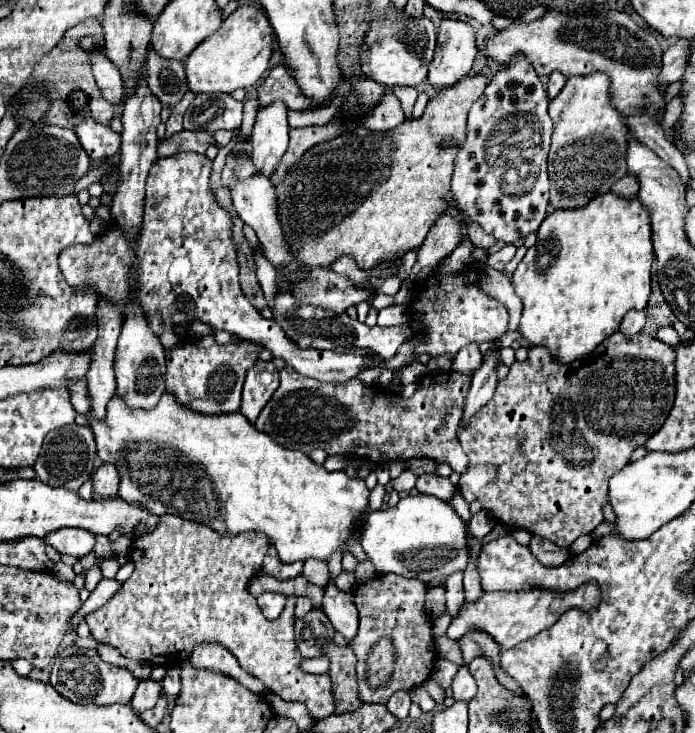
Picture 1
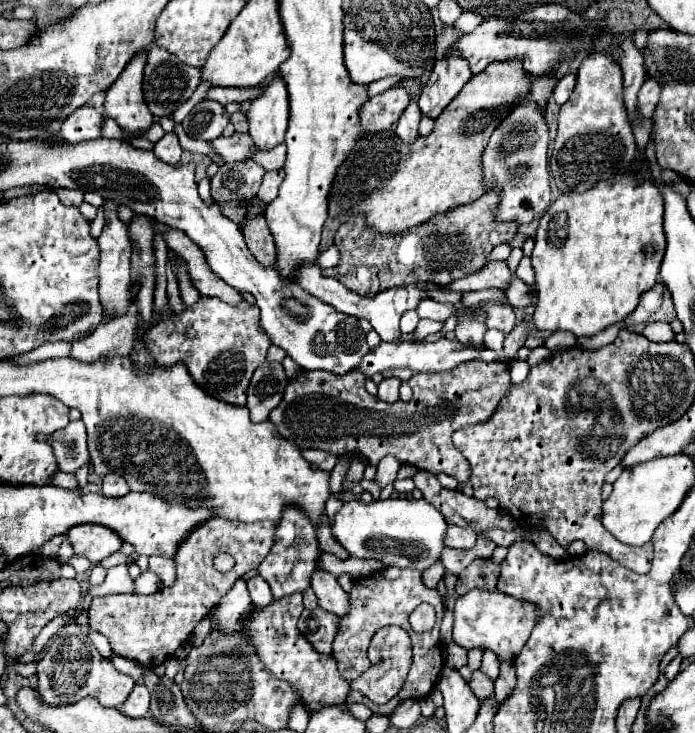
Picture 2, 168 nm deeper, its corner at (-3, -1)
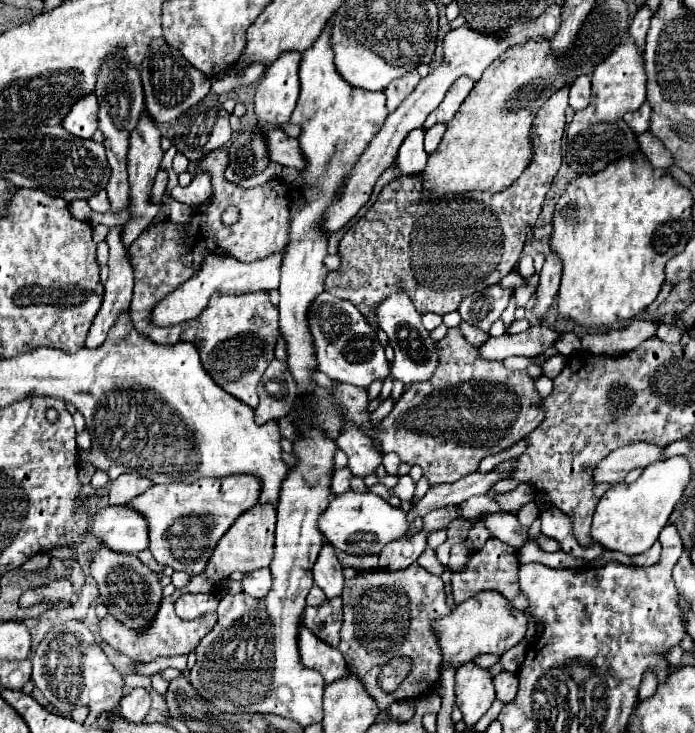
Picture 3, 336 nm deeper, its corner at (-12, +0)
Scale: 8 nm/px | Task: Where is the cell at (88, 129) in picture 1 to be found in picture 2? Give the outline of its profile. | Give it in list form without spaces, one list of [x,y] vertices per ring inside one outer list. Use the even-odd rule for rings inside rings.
[[[81,106],[73,114],[67,116],[63,122],[59,136],[67,142],[83,142],[83,140],[93,140],[99,138],[103,126],[103,116],[97,108],[93,106]]]

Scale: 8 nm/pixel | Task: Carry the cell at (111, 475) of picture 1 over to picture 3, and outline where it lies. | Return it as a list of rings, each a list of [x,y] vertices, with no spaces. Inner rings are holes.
[[[120,475],[118,479],[110,481],[110,505],[124,505],[124,501],[130,501],[132,497],[144,493],[148,487],[152,487],[152,481],[138,477],[138,475]]]

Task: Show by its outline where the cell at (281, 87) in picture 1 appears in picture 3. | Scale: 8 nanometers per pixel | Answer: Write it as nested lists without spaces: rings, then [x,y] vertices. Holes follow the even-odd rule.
[[[158,169],[156,179],[154,179],[154,189],[152,189],[152,195],[156,197],[156,203],[162,201],[162,195],[166,191],[166,183],[168,183],[168,171],[166,169]]]

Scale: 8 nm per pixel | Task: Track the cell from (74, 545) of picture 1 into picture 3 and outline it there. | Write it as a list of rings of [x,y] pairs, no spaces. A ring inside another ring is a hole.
[[[104,507],[92,517],[92,531],[90,531],[100,543],[104,543],[108,549],[116,553],[130,553],[136,555],[144,549],[148,549],[148,525],[144,525],[144,517],[138,513],[132,513],[132,509],[124,507]]]

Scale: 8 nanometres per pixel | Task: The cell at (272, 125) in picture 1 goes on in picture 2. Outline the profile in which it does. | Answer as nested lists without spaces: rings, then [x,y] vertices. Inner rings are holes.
[[[275,76],[247,112],[249,136],[259,150],[269,150],[283,142],[289,122],[289,96],[281,76]]]

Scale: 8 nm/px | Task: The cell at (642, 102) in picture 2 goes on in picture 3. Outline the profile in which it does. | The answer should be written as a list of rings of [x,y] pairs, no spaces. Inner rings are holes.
[[[644,101],[644,105],[642,105],[638,111],[628,113],[628,115],[624,117],[624,121],[632,127],[632,131],[634,131],[636,135],[640,135],[640,133],[648,131],[648,127],[650,127],[650,115],[652,115],[652,107],[648,105],[648,101]]]

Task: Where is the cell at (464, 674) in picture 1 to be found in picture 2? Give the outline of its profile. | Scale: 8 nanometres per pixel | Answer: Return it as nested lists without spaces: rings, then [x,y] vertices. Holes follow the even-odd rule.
[[[481,670],[473,672],[473,680],[469,682],[471,690],[475,692],[477,698],[489,698],[493,696],[493,680],[489,680]]]

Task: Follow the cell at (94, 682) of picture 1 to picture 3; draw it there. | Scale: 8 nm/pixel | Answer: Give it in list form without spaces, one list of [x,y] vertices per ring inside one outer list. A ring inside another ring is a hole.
[[[66,621],[46,633],[32,659],[32,681],[42,691],[44,699],[62,713],[72,713],[76,707],[90,707],[94,715],[116,709],[124,697],[124,675],[114,669],[84,621]]]

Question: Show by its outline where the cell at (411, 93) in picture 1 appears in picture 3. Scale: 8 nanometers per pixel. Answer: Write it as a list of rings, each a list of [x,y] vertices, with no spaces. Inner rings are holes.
[[[414,129],[408,133],[408,137],[404,139],[400,151],[398,151],[398,169],[404,175],[416,175],[424,169],[426,165],[426,151],[424,151],[424,129]]]

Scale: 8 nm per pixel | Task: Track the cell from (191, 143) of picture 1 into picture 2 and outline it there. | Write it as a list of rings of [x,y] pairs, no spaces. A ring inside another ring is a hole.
[[[233,134],[229,138],[215,138],[211,146],[225,158],[225,162],[237,162],[237,160],[249,160],[257,150],[251,142],[249,134]]]

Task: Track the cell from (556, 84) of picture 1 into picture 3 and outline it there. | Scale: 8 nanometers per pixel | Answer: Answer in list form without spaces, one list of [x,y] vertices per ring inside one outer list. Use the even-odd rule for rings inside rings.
[[[580,75],[570,87],[570,107],[578,111],[578,109],[584,109],[588,101],[590,101],[590,77]]]

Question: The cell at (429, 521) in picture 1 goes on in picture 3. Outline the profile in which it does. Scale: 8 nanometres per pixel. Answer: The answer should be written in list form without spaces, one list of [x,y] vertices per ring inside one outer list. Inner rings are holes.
[[[348,491],[344,495],[336,495],[324,511],[324,517],[320,517],[320,529],[326,541],[350,555],[378,555],[384,545],[408,537],[410,527],[412,523],[408,521],[406,511],[392,507],[386,499],[374,493]]]

